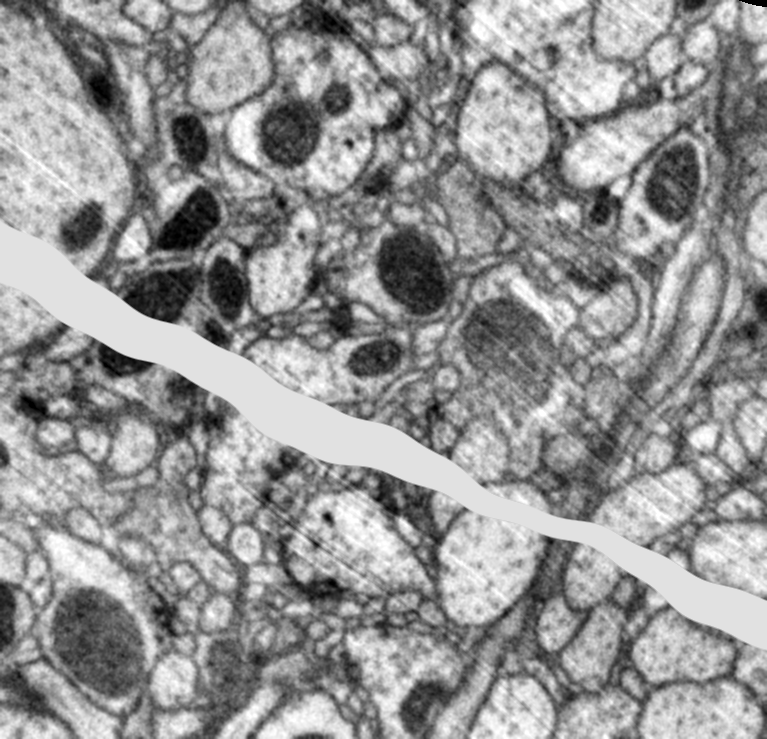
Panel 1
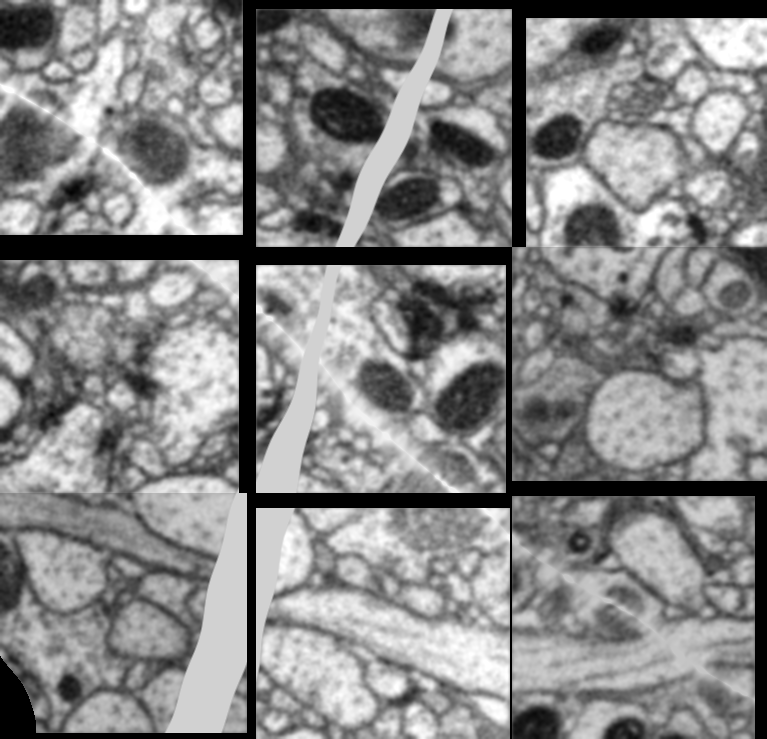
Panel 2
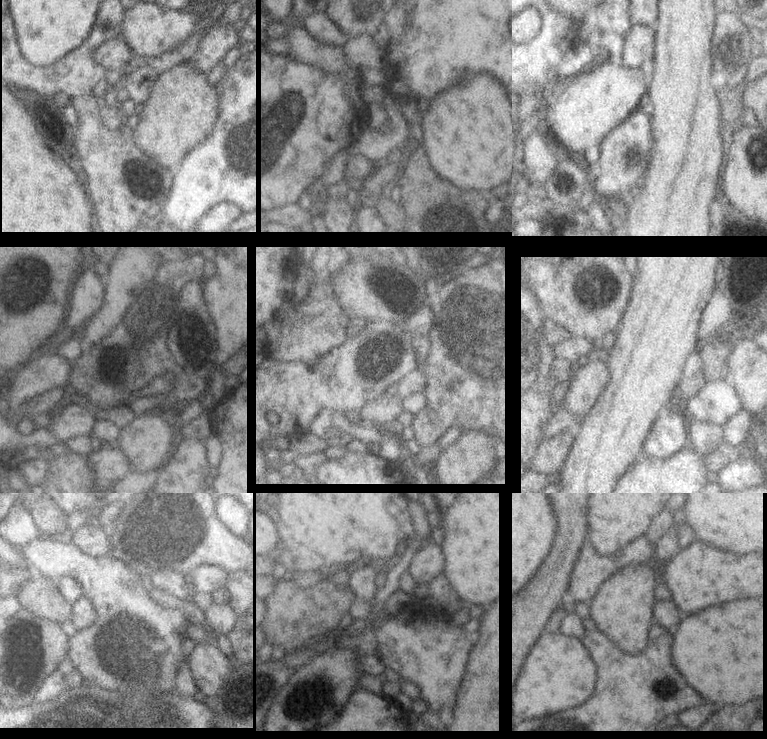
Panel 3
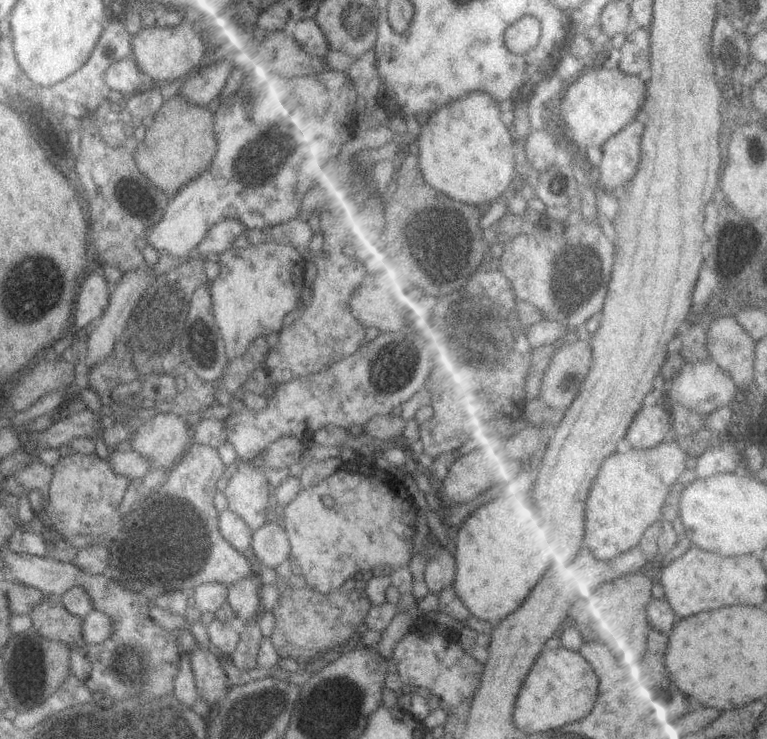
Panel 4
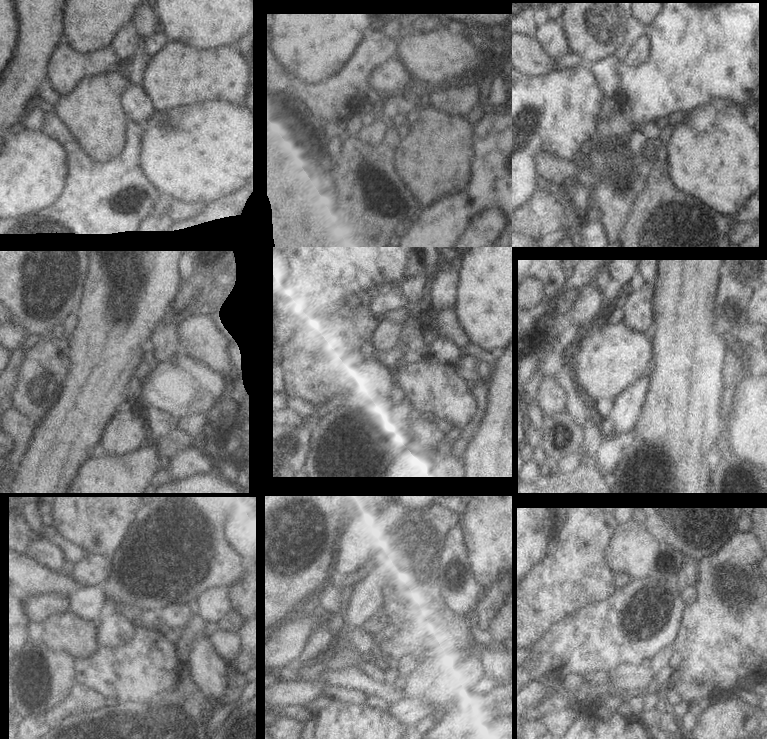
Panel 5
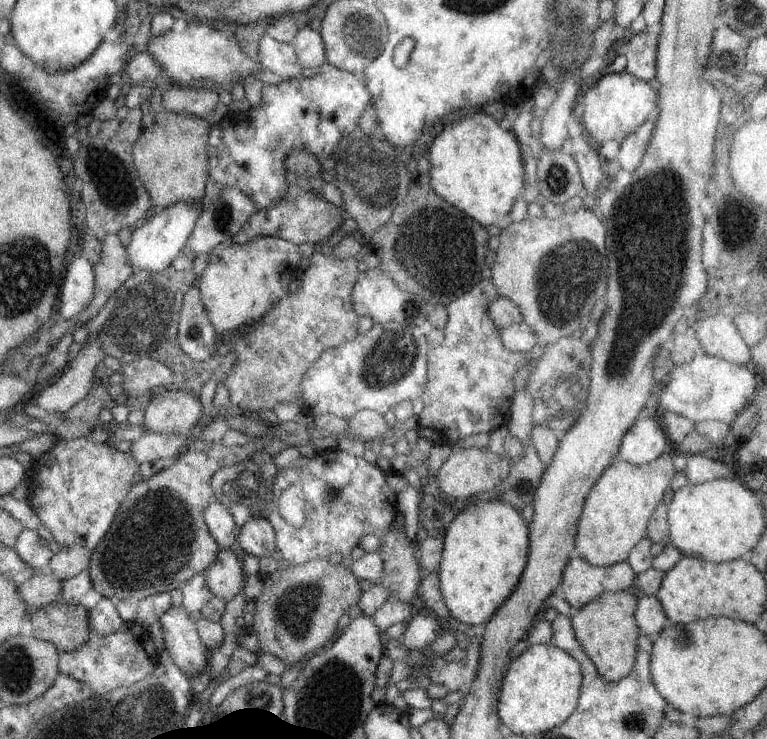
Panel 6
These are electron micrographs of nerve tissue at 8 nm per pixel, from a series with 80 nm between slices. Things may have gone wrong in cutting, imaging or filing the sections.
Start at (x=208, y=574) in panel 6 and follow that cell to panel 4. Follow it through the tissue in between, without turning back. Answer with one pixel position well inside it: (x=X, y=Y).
(x=243, y=597)

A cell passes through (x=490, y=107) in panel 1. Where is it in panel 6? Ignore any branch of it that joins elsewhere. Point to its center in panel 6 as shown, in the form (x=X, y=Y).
(x=476, y=167)

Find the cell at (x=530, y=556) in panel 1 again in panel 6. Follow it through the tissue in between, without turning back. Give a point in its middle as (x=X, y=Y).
(x=484, y=551)

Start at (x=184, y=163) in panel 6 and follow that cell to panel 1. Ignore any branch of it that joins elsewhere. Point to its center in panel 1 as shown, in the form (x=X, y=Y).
(x=233, y=62)

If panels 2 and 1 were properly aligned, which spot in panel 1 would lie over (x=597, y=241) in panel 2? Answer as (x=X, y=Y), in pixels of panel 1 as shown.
(x=297, y=128)

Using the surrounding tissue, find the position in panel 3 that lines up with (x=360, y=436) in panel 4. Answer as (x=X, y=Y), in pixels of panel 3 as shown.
(x=350, y=422)

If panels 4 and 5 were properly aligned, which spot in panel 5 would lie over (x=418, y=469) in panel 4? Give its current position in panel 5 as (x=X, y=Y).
(x=670, y=717)

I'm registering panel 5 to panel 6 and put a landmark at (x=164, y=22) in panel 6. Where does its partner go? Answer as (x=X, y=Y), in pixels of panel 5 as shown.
(x=426, y=28)

